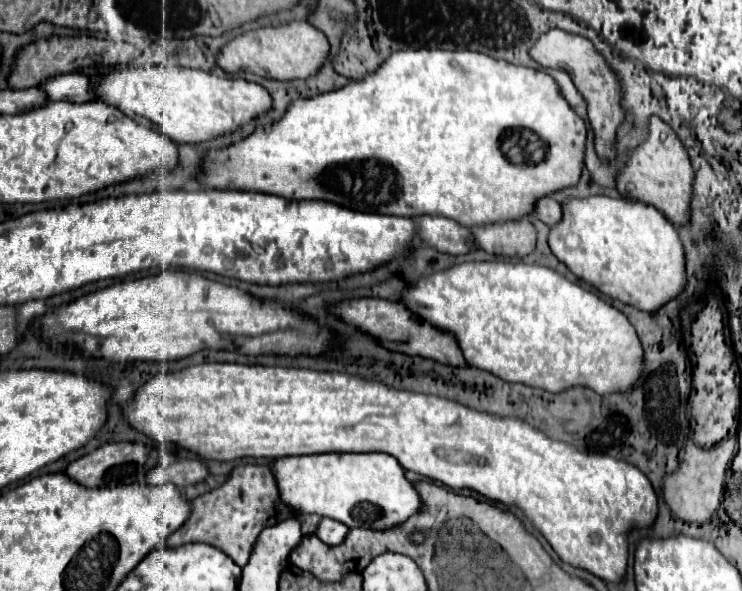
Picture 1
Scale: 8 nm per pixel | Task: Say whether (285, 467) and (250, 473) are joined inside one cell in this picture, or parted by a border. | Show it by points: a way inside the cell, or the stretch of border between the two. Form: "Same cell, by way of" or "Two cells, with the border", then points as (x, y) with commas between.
Two cells, with the border (271, 466), (275, 471), (275, 477), (277, 483), (279, 483), (279, 491), (283, 501), (292, 505), (292, 508), (307, 514)

